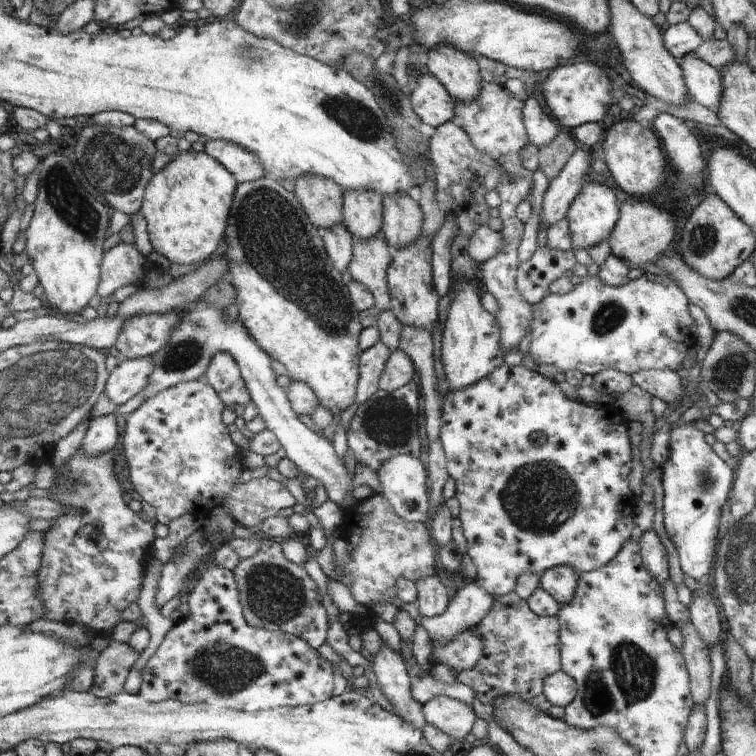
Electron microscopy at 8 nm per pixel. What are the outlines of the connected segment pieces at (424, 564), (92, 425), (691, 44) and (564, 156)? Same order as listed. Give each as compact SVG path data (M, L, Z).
M375 493L367 500L359 501L347 509L346 520L340 526L342 537L348 548L351 549L351 560L336 572L337 579L349 578L351 585L349 587L352 598L359 606L365 606L371 613L373 604L383 604L391 602L397 596L397 580L399 578L409 578L417 583L427 576L433 576L435 570L435 553L437 551L436 543L432 536L430 525L420 522L407 522L398 514L395 514L393 506L389 504L386 496Z
M109 414L89 422L86 435L79 446L87 456L101 456L117 446L119 432L116 417L114 414Z
M679 23L662 28L661 42L673 58L693 52L703 40L693 32L689 24Z
M557 132L557 136L539 150L539 168L549 181L559 174L576 147L577 142L567 133Z

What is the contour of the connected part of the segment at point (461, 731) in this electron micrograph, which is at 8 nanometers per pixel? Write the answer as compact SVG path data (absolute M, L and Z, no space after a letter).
M437 696L423 705L429 724L437 726L453 738L465 738L473 732L477 716L472 706L449 696Z

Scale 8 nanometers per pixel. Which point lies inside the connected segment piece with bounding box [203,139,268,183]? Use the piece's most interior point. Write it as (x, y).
(245, 165)

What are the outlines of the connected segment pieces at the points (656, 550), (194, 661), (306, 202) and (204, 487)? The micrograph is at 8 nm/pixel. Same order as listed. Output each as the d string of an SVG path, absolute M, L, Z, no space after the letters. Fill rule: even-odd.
M653 528L642 532L638 546L641 566L661 586L668 578L667 554Z
M209 566L195 582L186 600L190 615L183 620L176 619L175 625L141 671L139 694L146 701L160 703L173 699L185 704L208 704L257 714L264 710L313 705L333 696L335 676L331 668L332 656L313 648L308 640L300 636L250 625L244 617L236 576L232 570Z
M303 174L294 181L294 186L293 192L317 228L333 228L344 222L344 189L337 182Z
M202 378L181 382L144 401L127 415L123 445L130 480L142 500L156 508L155 518L158 523L168 525L192 511L202 515L220 505L231 510L236 523L258 532L259 526L267 518L276 517L287 506L297 504L287 487L267 476L251 479L245 484L239 482L243 472L243 454L237 443L231 440L229 426L223 422L223 410L226 407L215 388Z

